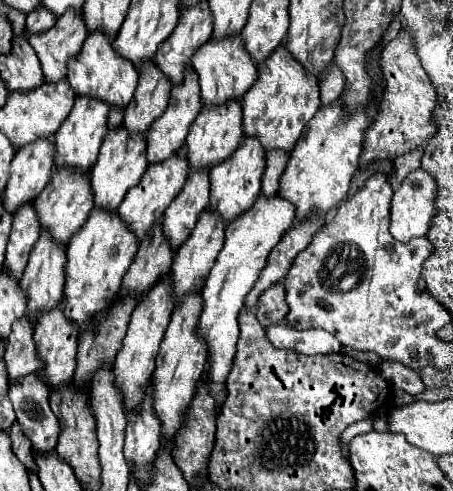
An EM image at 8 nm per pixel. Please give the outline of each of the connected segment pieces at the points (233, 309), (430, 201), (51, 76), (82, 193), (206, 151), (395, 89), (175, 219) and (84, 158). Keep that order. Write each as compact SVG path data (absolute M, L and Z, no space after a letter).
M259 194L259 198L255 200L255 206L251 206L251 210L247 210L247 214L243 214L243 218L235 218L235 222L231 222L231 226L227 226L225 230L225 246L219 252L215 266L211 268L207 282L203 284L203 312L201 312L201 320L197 326L197 334L201 338L205 338L207 346L209 346L209 358L207 358L207 372L205 376L211 382L211 394L217 402L217 408L221 408L227 390L225 390L225 378L233 366L233 358L235 358L235 344L237 344L237 336L239 336L239 326L237 326L237 316L245 306L245 296L249 294L249 290L253 288L255 280L259 278L261 270L267 264L267 256L273 250L273 246L281 240L281 236L285 234L285 230L289 230L293 226L295 220L295 206L283 198L279 198L279 194L275 194L275 198L263 198L263 194Z
M425 170L411 172L391 202L391 236L399 242L425 236L429 232L431 218L437 214L435 206L437 186Z
M67 10L67 14L57 18L55 26L47 32L29 36L29 44L41 62L47 82L57 82L65 76L67 60L79 54L87 36L89 30L85 26L83 14L77 10Z
M53 170L51 182L45 186L43 194L35 198L35 208L39 212L41 228L49 230L59 244L67 244L69 238L83 226L89 212L93 210L91 202L91 176L89 174L67 174L67 170Z
M223 102L223 106L219 106L219 110L203 110L201 108L195 122L191 124L191 132L187 134L185 156L193 170L211 168L223 160L227 160L237 150L241 138L243 138L241 102Z
M399 32L395 40L387 42L381 52L381 68L385 74L385 88L379 100L379 112L365 132L365 144L361 152L361 170L367 168L377 158L395 160L395 156L403 156L423 144L435 134L433 112L437 108L435 88L421 68L421 62L413 50L413 42L407 32Z
M189 174L183 190L171 202L163 214L163 232L169 238L173 250L177 250L195 228L199 214L209 202L209 182L207 174Z
M77 98L67 122L63 122L63 126L55 132L55 166L71 166L77 172L89 170L97 160L103 136L107 132L107 114L109 106L103 106L103 102L95 102L95 98Z

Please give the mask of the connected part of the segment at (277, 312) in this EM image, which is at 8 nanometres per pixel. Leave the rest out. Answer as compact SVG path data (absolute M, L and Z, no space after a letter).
M283 282L267 288L257 302L257 320L261 326L279 324L287 316L287 302L285 302L285 286Z

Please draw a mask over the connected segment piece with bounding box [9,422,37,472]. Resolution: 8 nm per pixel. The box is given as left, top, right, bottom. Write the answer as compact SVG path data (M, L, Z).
M17 422L11 426L9 434L11 434L11 440L13 440L13 452L15 452L15 456L17 456L27 468L31 468L31 470L35 472L37 466L35 466L33 456L31 456L31 442L27 442L27 438L25 438L25 434L19 430L19 424L17 424Z

